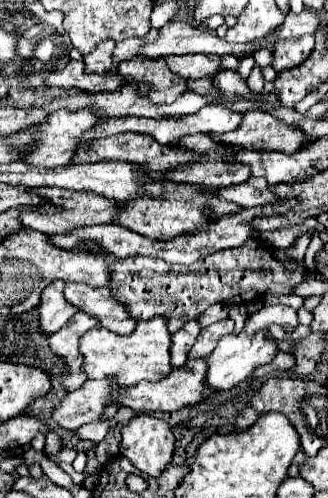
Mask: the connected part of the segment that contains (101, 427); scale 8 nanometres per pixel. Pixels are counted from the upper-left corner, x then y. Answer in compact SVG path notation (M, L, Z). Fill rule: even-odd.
M98 420L98 422L90 422L86 426L80 426L78 430L74 430L72 434L78 438L78 440L90 440L90 442L100 442L104 436L106 436L106 430L108 430L108 420Z

